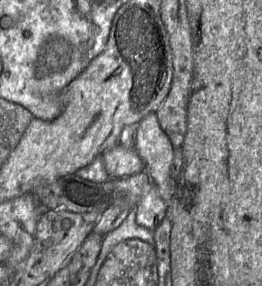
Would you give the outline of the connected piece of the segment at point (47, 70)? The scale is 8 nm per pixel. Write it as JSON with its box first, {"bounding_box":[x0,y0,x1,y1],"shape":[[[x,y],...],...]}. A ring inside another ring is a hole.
{"bounding_box":[36,37,71,77],"shape":[[[52,37],[42,46],[36,67],[36,75],[44,77],[64,70],[71,59],[71,44],[61,37]]]}

